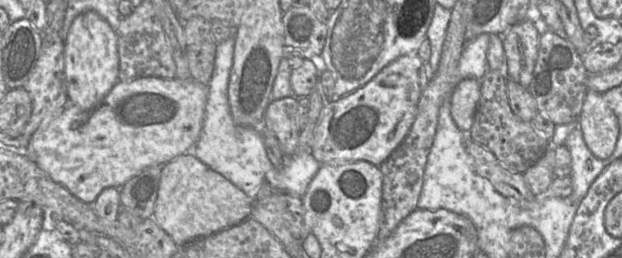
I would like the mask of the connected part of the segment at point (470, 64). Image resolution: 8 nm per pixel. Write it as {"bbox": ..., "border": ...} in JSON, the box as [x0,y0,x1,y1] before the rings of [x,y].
{"bbox":[452,33,490,86],"border":[[[484,33],[466,44],[462,51],[457,68],[452,76],[452,86],[465,78],[475,78],[479,81],[487,71],[487,50],[490,34]]]}

